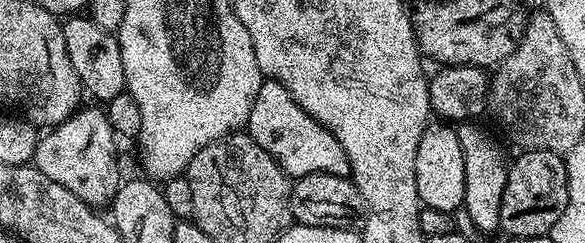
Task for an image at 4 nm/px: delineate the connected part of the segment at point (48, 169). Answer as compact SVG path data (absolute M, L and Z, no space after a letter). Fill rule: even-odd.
M79 108L64 123L53 126L47 135L39 136L38 146L32 160L34 168L39 169L48 179L68 187L76 199L95 207L109 206L118 193L118 145L113 127L106 122L106 114L101 108Z

